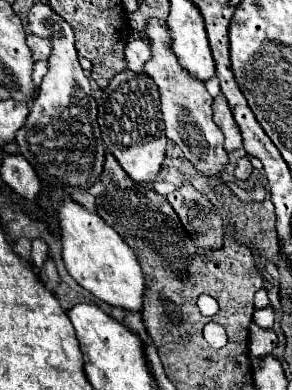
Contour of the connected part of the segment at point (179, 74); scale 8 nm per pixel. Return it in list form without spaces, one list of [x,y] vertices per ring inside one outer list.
[[[149,18],[143,34],[151,46],[151,58],[145,62],[145,74],[153,78],[161,92],[161,112],[167,138],[171,138],[183,150],[185,158],[193,162],[197,172],[205,176],[219,174],[227,164],[227,154],[223,150],[223,132],[211,118],[213,96],[207,92],[201,80],[195,80],[179,64],[179,60],[175,60],[175,52],[171,52],[171,30],[167,30],[165,24],[161,24],[157,18]]]

